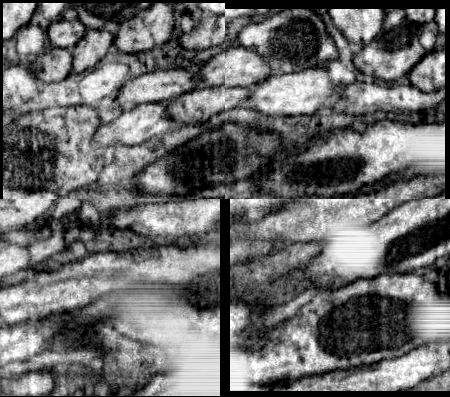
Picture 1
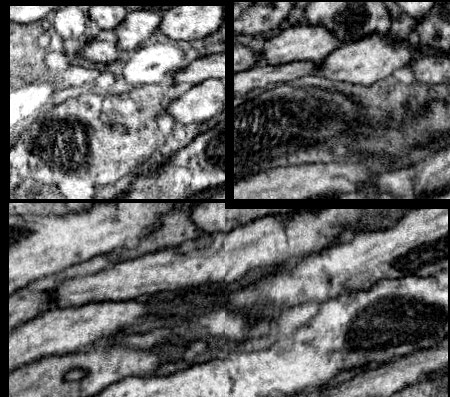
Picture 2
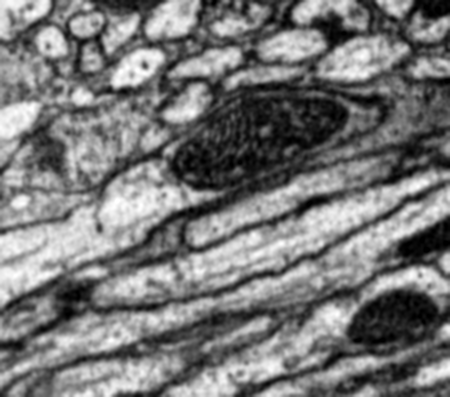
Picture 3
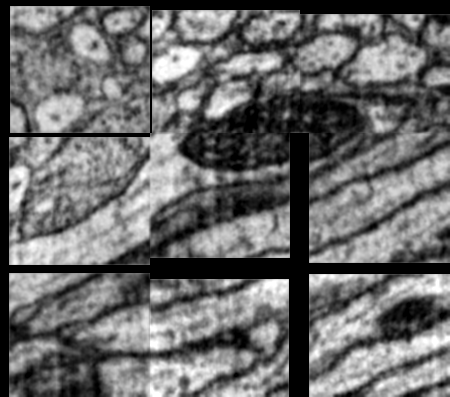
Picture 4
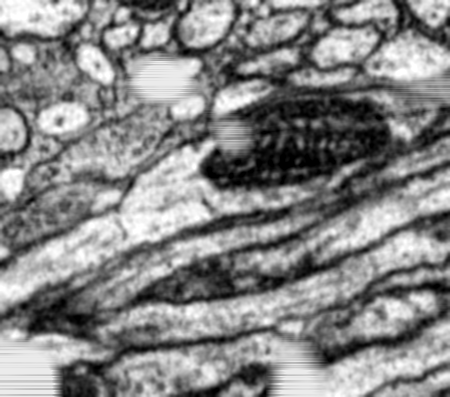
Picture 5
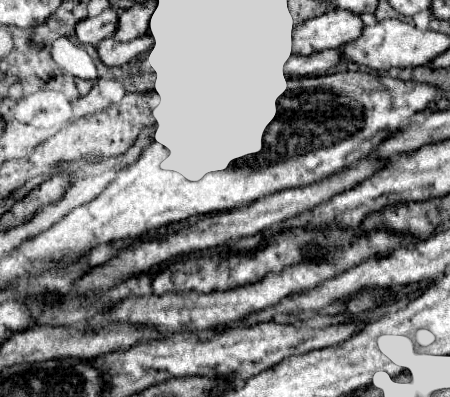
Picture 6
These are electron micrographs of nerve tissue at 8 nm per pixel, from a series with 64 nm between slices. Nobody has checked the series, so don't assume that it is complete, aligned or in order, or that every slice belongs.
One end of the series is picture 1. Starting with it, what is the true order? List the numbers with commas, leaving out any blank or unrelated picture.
1, 2, 3, 4, 5, 6

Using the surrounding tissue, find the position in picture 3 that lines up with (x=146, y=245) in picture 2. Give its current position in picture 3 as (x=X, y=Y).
(x=127, y=254)

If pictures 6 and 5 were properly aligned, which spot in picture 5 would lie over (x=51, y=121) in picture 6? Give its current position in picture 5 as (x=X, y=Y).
(x=79, y=127)

